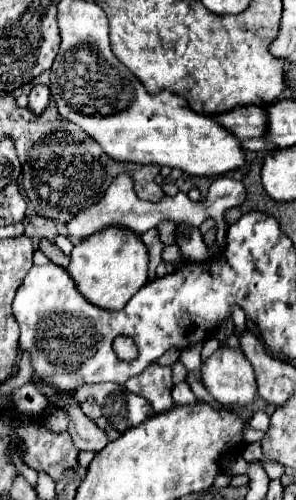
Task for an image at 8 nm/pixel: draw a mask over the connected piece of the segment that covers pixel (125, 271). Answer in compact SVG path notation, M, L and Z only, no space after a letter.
M107 227L73 247L67 271L87 301L101 309L117 311L123 309L127 301L147 283L147 261L147 249L139 235L121 227Z

